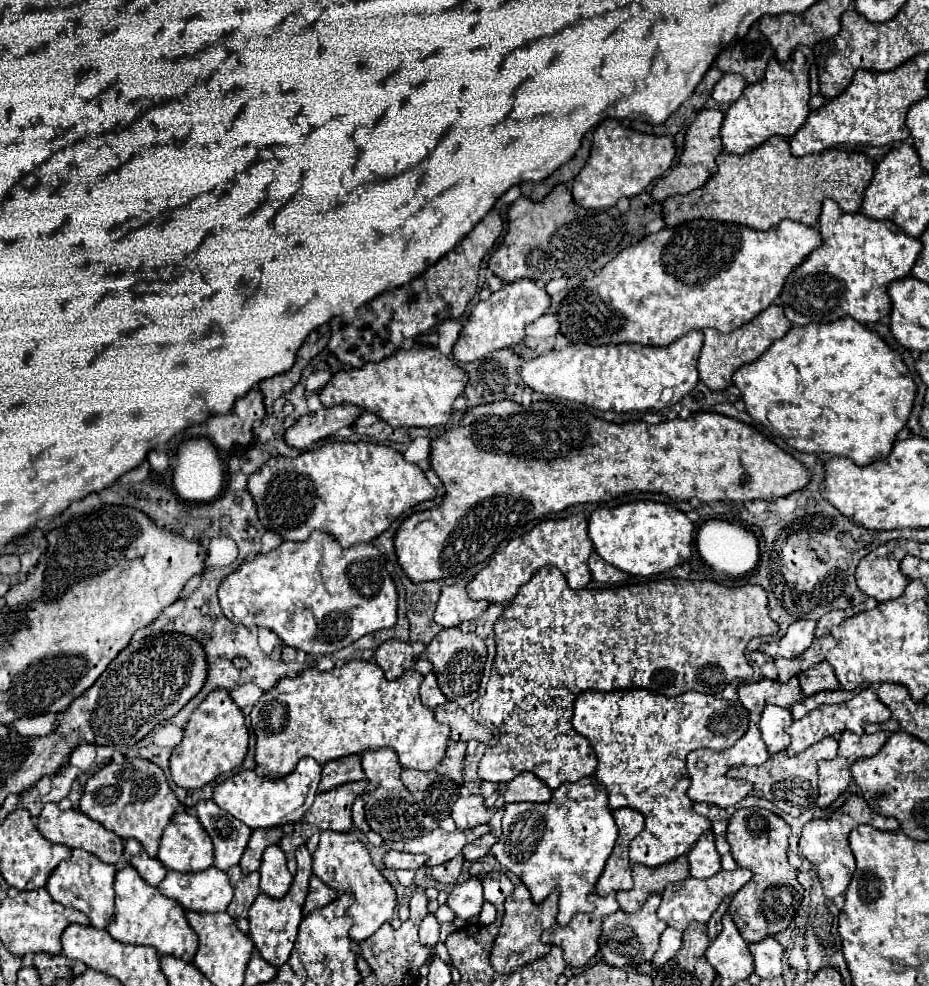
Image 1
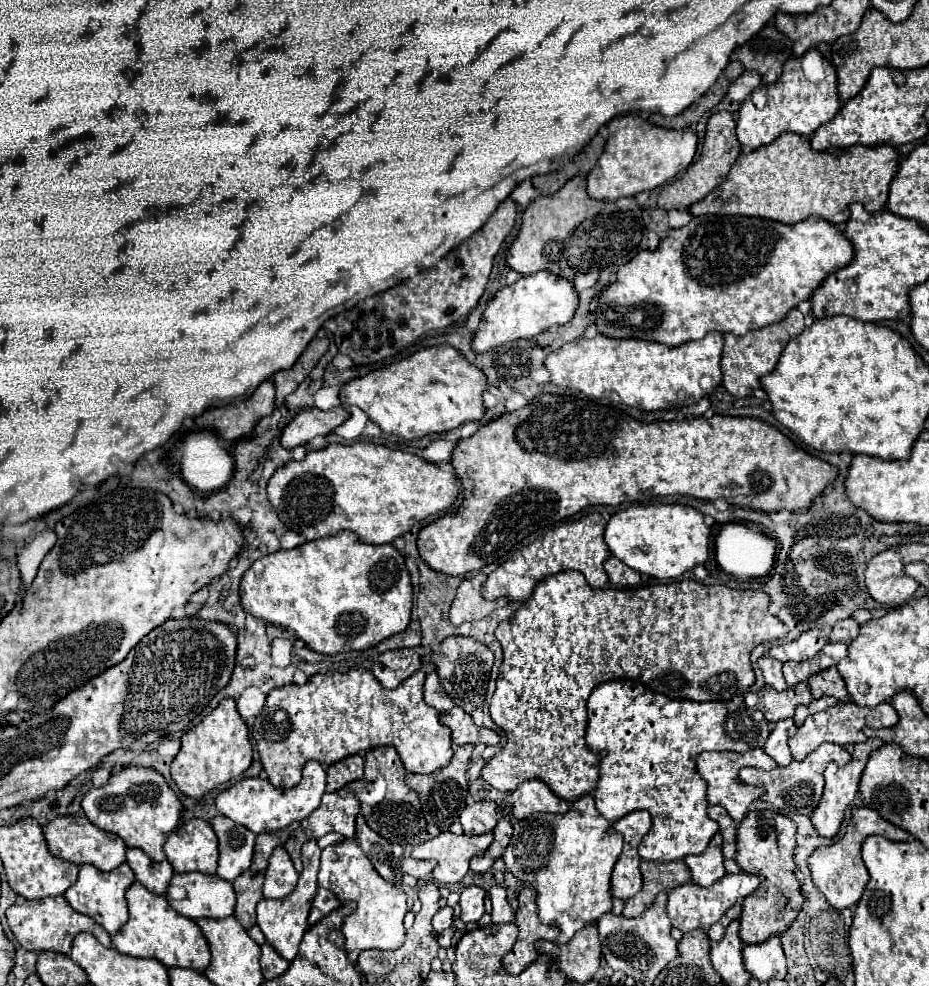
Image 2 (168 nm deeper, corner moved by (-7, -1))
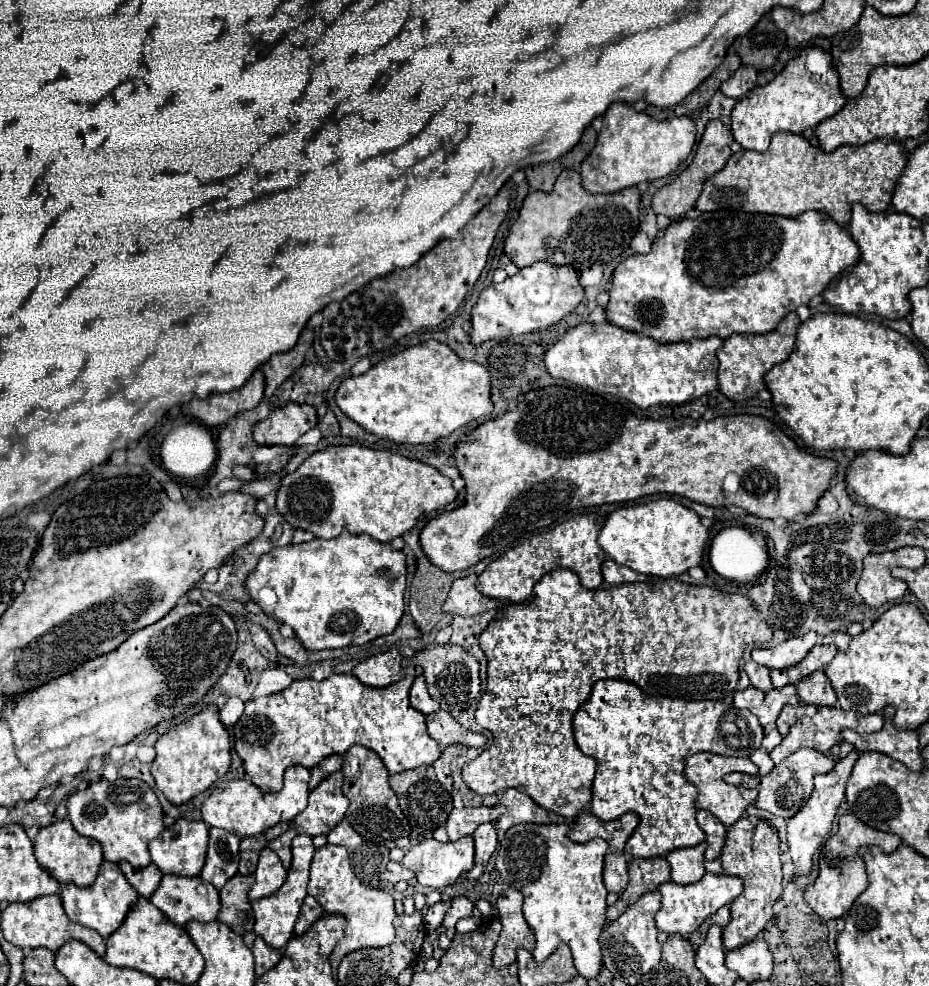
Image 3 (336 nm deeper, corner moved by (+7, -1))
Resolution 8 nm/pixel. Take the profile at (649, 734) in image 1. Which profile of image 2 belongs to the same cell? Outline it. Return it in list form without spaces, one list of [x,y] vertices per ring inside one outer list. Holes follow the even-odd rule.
[[[610,681],[610,683],[600,683],[600,685],[596,685],[592,689],[592,695],[588,699],[588,727],[586,727],[586,735],[584,735],[588,749],[592,749],[594,753],[604,753],[604,757],[600,757],[600,779],[598,779],[596,789],[594,789],[596,809],[602,813],[602,817],[606,817],[612,823],[618,821],[620,817],[624,817],[626,813],[636,811],[636,809],[650,811],[650,815],[652,815],[652,828],[650,829],[650,833],[646,833],[642,837],[642,843],[638,845],[638,855],[644,861],[668,863],[668,861],[674,861],[674,859],[684,859],[686,855],[698,855],[698,853],[702,853],[706,849],[706,845],[710,843],[710,837],[718,831],[718,823],[712,821],[706,815],[706,807],[708,807],[708,801],[706,801],[706,783],[702,781],[702,777],[696,771],[696,757],[702,751],[740,751],[742,753],[742,751],[748,751],[748,749],[754,749],[754,747],[764,747],[768,733],[770,733],[770,729],[768,729],[768,723],[766,723],[764,715],[758,709],[750,709],[746,705],[736,705],[732,701],[724,701],[722,703],[722,701],[680,701],[680,699],[670,699],[666,695],[654,693],[652,689],[644,687],[638,681]]]

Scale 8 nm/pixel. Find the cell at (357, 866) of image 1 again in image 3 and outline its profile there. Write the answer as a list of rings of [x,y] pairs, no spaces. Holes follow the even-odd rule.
[[[324,845],[316,849],[312,867],[310,867],[310,883],[308,895],[312,895],[326,913],[340,913],[346,917],[344,939],[336,945],[330,955],[330,961],[340,963],[348,953],[364,947],[386,947],[394,941],[394,897],[388,891],[372,889],[364,885],[352,871],[348,851],[336,845]]]

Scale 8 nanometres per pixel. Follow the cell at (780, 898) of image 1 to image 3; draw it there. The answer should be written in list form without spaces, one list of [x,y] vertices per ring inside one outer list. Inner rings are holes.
[[[738,819],[728,827],[722,849],[722,867],[726,875],[736,875],[744,881],[742,895],[736,897],[736,901],[730,905],[732,919],[722,931],[724,947],[736,949],[756,939],[764,925],[774,917],[774,903],[782,895],[782,861],[776,827],[766,819]]]

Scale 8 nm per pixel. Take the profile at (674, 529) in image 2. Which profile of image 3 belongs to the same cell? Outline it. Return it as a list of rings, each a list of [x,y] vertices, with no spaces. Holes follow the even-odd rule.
[[[656,499],[616,509],[600,531],[598,543],[610,559],[618,561],[618,565],[630,567],[636,573],[674,577],[702,561],[708,537],[708,529],[700,523],[696,511],[672,499]]]

